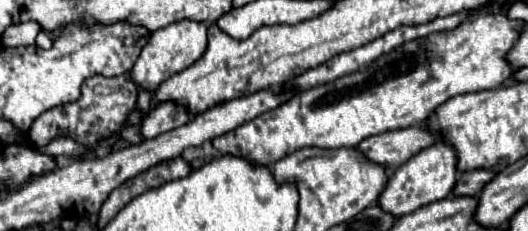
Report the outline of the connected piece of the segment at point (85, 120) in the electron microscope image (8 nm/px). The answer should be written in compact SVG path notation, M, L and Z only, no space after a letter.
M128 74L116 76L116 78L104 78L104 76L92 76L82 84L82 96L76 102L56 106L42 116L34 120L34 124L28 130L30 144L42 148L48 142L52 142L56 136L68 136L84 146L94 146L98 140L108 138L106 132L118 132L124 124L122 118L126 118L134 106L136 106L138 88L128 78Z

